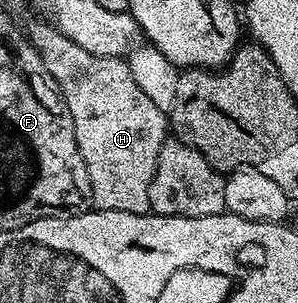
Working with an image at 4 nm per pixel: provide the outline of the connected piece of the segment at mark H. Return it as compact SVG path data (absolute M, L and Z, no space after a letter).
M40 24L27 33L27 37L41 56L45 70L61 90L61 97L73 120L75 143L79 147L79 155L83 155L83 163L87 165L87 175L91 181L92 204L98 210L149 213L151 179L155 173L161 146L167 140L166 110L155 107L155 103L151 103L148 95L139 88L139 83L131 79L128 60L91 55L91 51L83 51L79 43L71 43L71 39L67 39L67 35L60 33L55 26Z

